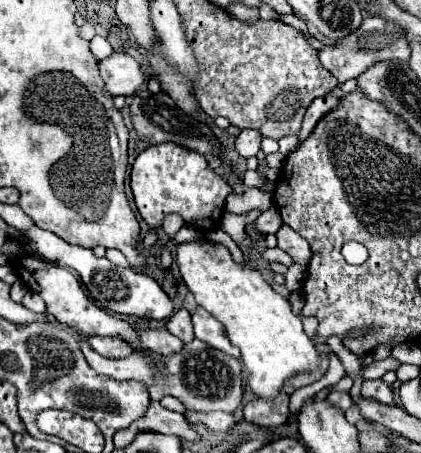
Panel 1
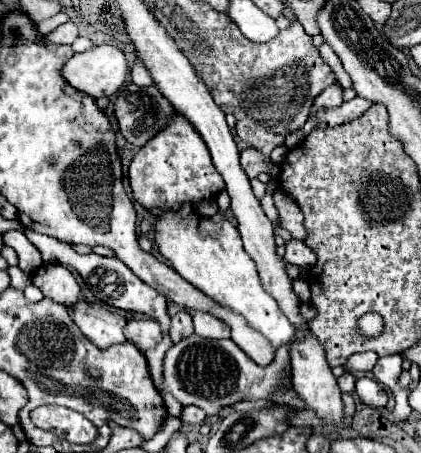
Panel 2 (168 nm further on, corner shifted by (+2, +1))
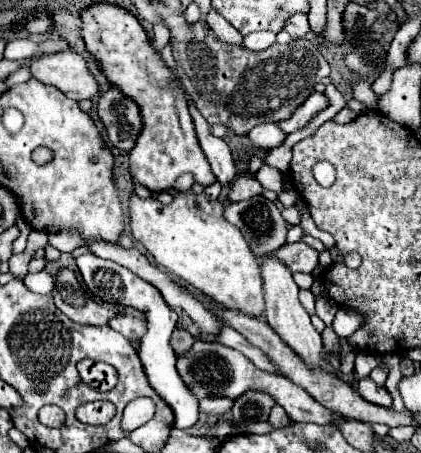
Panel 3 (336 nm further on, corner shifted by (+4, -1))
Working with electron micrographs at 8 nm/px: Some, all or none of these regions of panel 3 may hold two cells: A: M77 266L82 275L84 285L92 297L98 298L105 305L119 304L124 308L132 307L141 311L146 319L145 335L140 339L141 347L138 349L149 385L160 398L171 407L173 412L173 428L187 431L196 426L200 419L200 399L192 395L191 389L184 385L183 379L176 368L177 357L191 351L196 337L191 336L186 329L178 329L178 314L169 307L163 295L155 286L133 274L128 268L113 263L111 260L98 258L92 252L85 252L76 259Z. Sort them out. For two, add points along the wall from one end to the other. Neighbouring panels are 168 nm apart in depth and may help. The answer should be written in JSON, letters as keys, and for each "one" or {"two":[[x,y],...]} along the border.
{"A":{"two":[[176,327],[171,332],[169,345],[177,356]]}}

